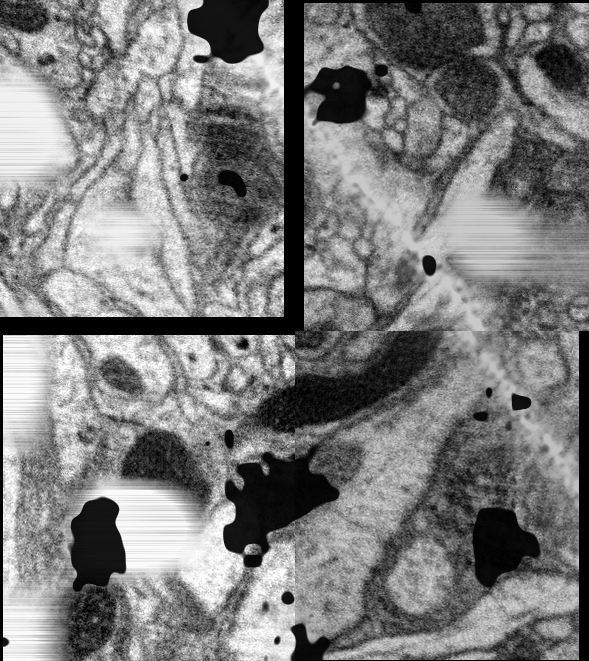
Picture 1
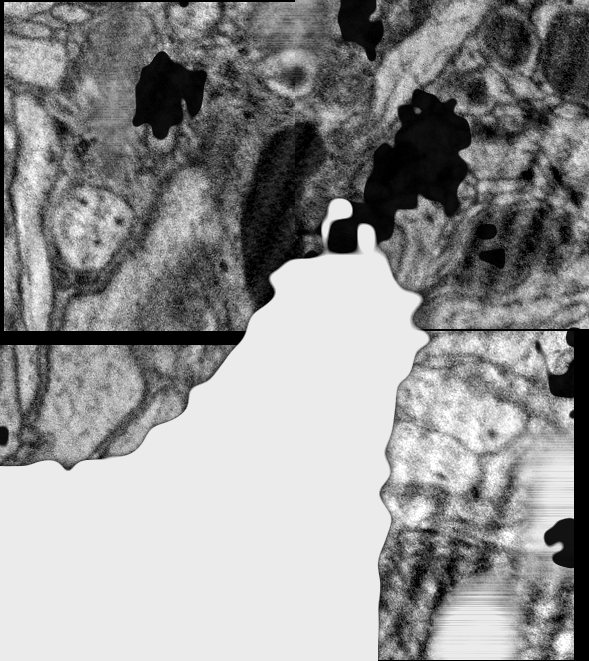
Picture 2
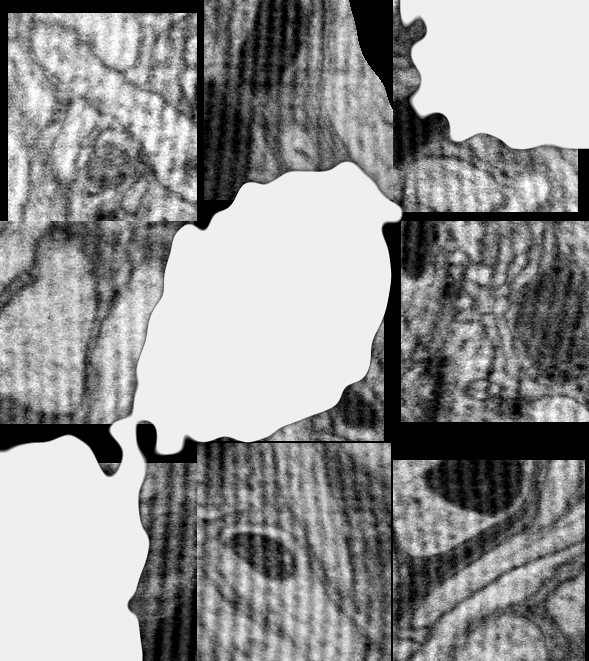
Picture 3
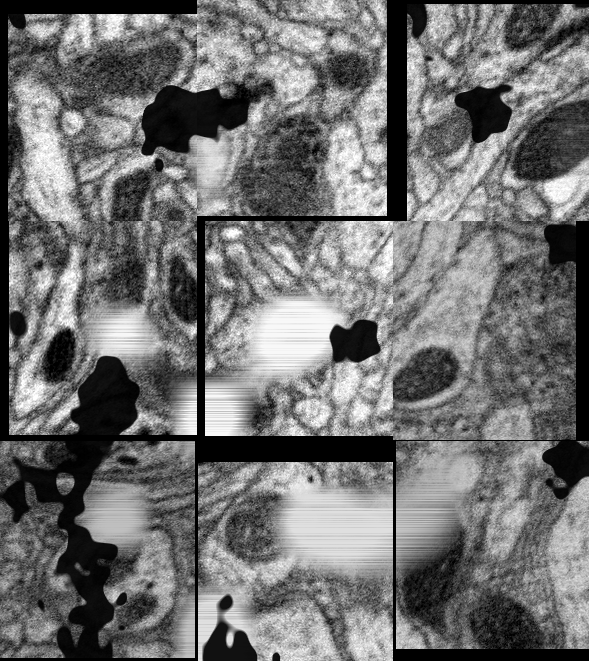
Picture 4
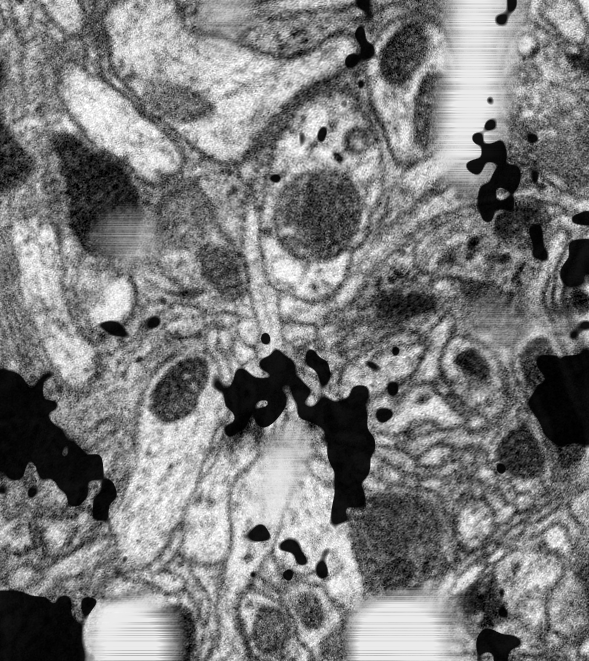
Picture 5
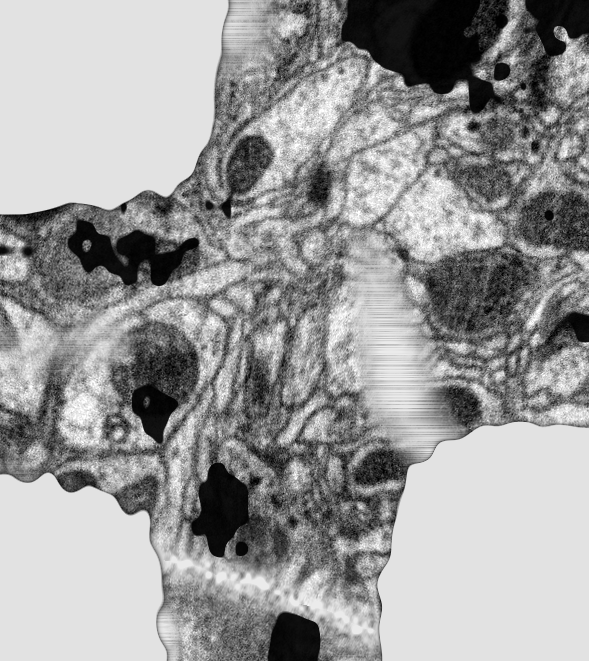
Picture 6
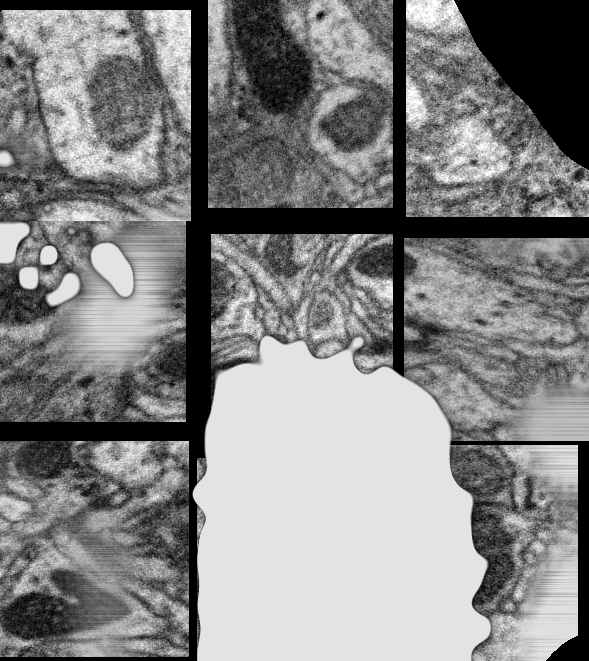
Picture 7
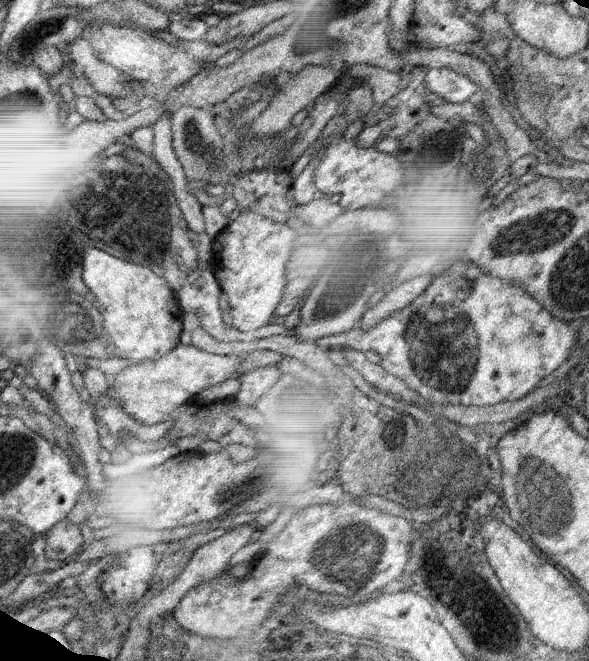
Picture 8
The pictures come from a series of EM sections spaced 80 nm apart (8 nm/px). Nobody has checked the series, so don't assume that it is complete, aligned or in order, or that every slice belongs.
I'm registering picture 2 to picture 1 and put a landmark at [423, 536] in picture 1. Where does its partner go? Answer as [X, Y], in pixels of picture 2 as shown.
[123, 210]

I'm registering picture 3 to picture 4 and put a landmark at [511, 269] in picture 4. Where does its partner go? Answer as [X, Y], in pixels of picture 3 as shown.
[383, 635]

